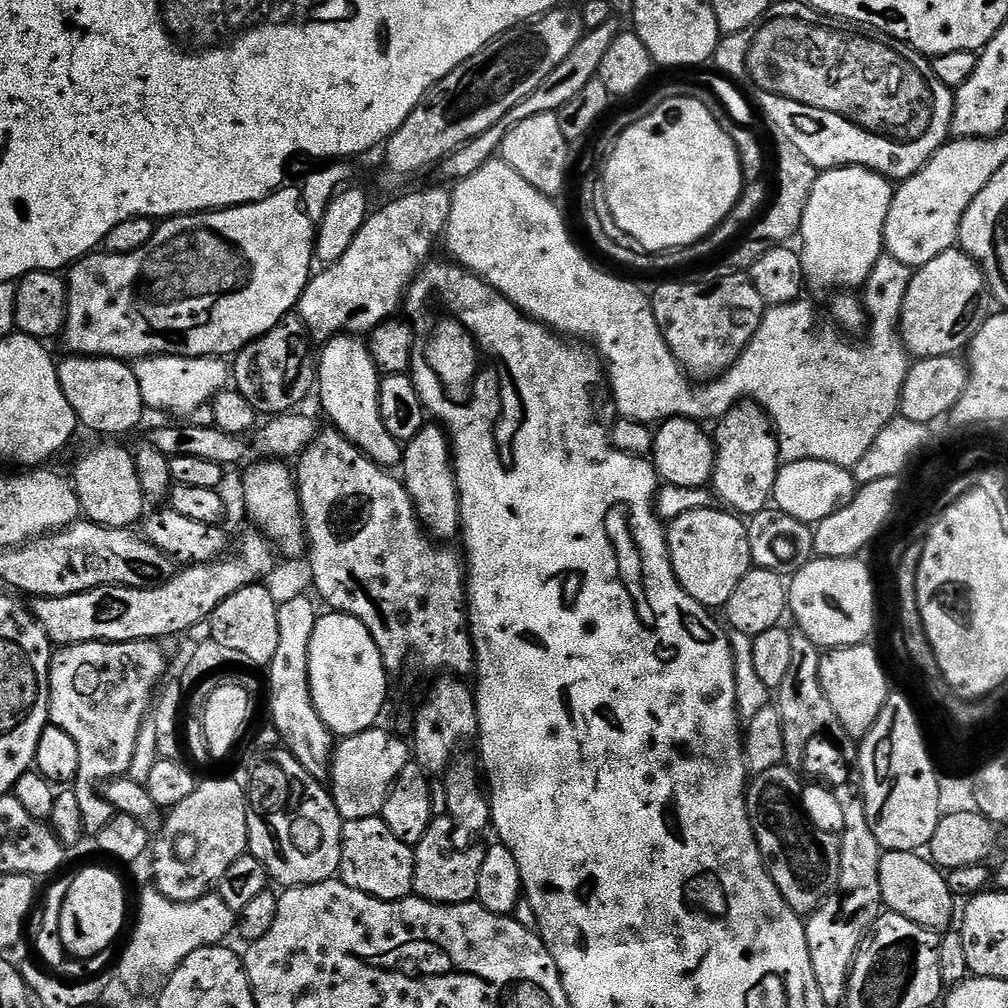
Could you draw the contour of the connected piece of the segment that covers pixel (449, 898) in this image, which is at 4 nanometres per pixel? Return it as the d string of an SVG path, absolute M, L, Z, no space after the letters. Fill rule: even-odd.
M447 815L433 819L432 825L422 834L422 842L414 846L416 865L414 866L415 895L432 904L466 904L476 900L478 890L478 870L485 854L483 847L469 846L457 848L454 829Z

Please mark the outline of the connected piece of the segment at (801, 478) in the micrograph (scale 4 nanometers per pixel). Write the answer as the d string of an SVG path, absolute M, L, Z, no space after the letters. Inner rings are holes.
M803 460L787 462L776 475L772 500L781 512L790 514L790 518L798 518L802 523L815 526L821 520L830 518L844 504L852 501L858 491L858 485L849 469L834 466L830 462Z

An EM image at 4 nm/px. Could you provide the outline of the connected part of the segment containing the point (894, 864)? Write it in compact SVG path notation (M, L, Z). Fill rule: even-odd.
M884 852L879 862L879 890L881 903L889 911L910 918L923 928L940 934L953 925L956 916L956 913L954 914L956 898L949 889L947 877L941 869L919 853Z

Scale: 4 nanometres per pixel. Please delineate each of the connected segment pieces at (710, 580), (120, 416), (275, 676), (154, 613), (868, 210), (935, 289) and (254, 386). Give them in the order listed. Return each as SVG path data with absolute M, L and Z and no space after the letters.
M713 506L682 514L667 525L666 535L672 569L686 594L709 610L723 609L734 586L753 567L747 523L739 515Z
M71 354L65 355L65 360L62 359L57 363L55 370L56 381L62 386L62 394L66 394L66 402L70 402L70 406L74 406L74 414L76 415L77 421L81 425L84 424L89 428L92 432L101 432L101 437L104 438L124 438L120 436L124 436L127 432L132 432L136 427L140 424L140 419L146 415L146 409L144 403L142 402L142 390L138 390L138 378L134 378L134 370L132 369L132 364L122 361L122 360L111 360L110 358L106 358L105 356L73 356Z
M305 594L279 605L278 607L278 651L268 663L266 675L268 675L268 712L272 715L270 724L276 728L280 735L280 743L300 763L302 770L313 778L324 778L329 775L330 761L334 751L334 734L322 722L318 710L312 701L310 694L310 682L308 681L308 655L310 654L310 638L314 634L314 626L318 619L318 611L312 605L313 597Z
M259 534L244 536L240 545L229 551L227 555L219 560L212 560L208 564L194 564L179 569L169 580L158 588L118 588L109 586L107 588L95 588L89 592L79 592L69 596L41 596L33 599L30 611L40 623L42 630L46 633L53 645L63 646L65 644L85 644L101 640L107 644L118 642L130 642L131 640L154 640L163 641L163 636L180 636L188 628L195 626L203 620L211 617L215 610L230 594L238 594L246 586L263 581L277 566L277 553L272 553L273 545Z
M829 168L817 175L814 190L810 190L810 202L806 202L806 214L802 214L798 237L800 261L809 289L831 293L833 290L856 290L868 283L874 266L886 252L884 227L886 214L890 214L893 191L893 181L869 168Z
M953 246L938 258L926 262L926 266L915 269L912 281L906 290L906 298L900 311L900 339L913 357L950 356L960 354L971 344L974 334L984 325L990 315L990 293L984 281L984 271L959 247Z
M289 314L284 321L274 330L270 330L262 338L247 344L242 351L237 352L230 364L230 376L234 381L235 391L250 402L250 406L260 414L288 414L293 411L295 404L300 404L308 396L308 391L313 391L316 380L316 368L308 365L308 344L310 337L308 327L304 325L299 315Z

